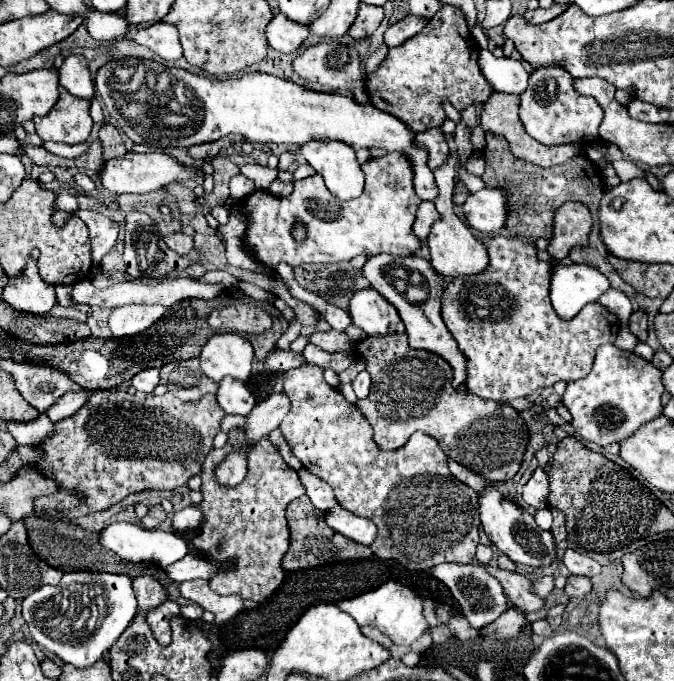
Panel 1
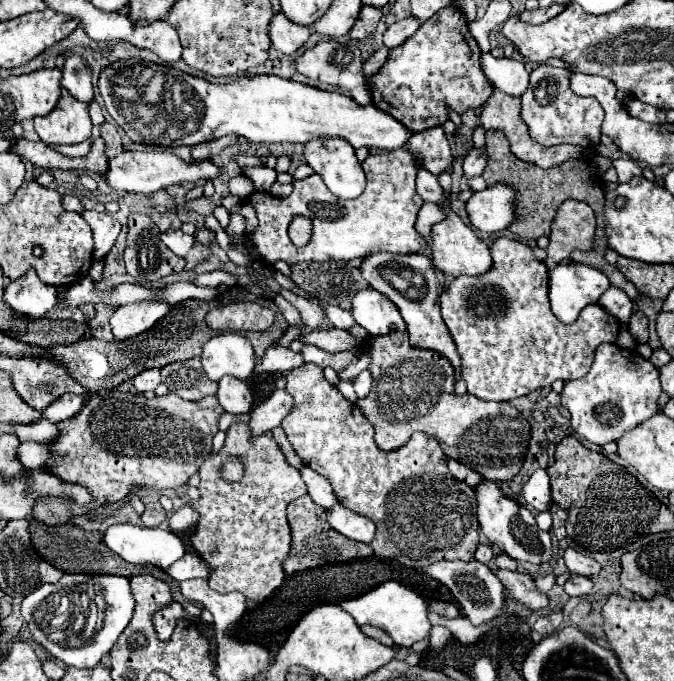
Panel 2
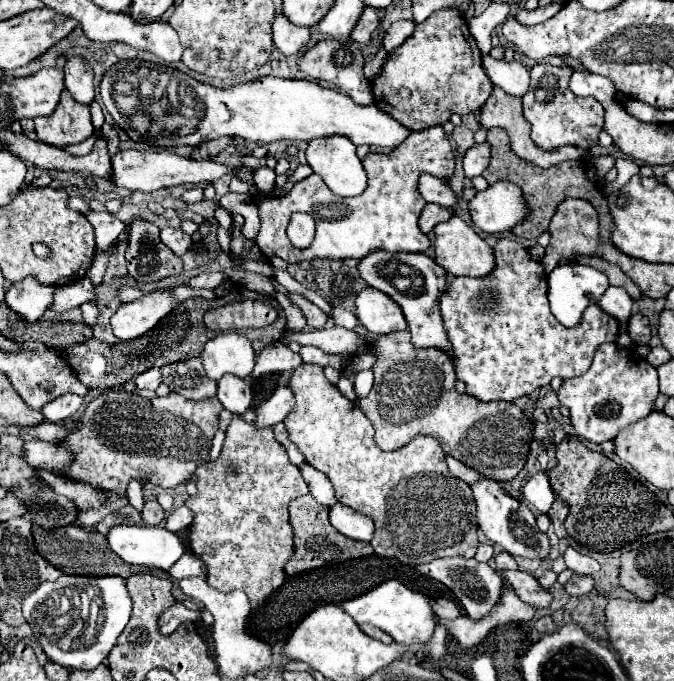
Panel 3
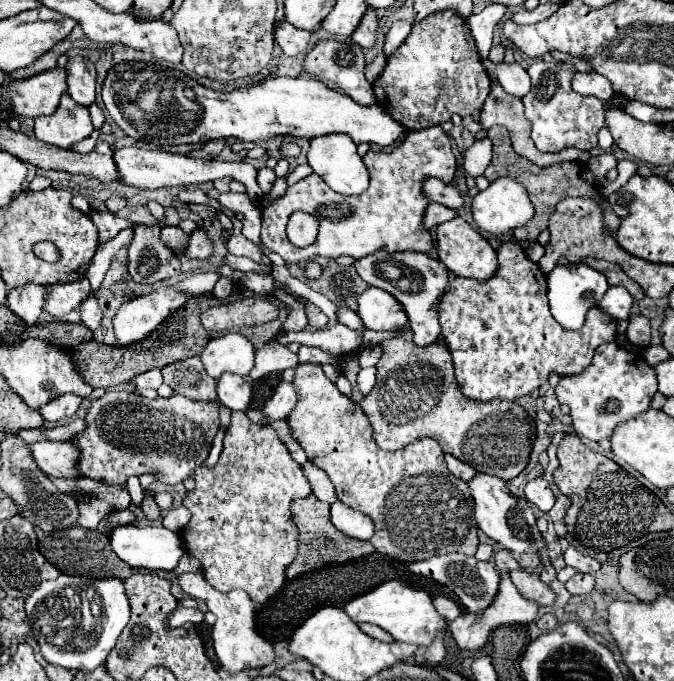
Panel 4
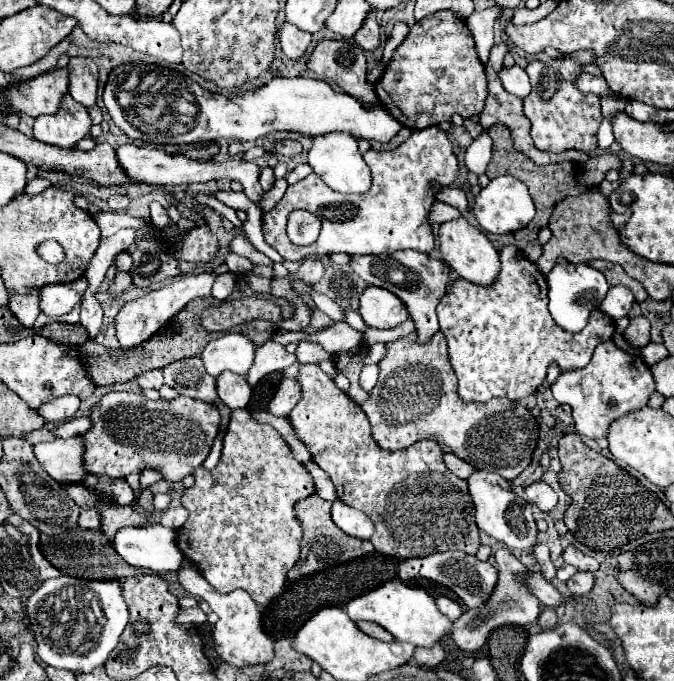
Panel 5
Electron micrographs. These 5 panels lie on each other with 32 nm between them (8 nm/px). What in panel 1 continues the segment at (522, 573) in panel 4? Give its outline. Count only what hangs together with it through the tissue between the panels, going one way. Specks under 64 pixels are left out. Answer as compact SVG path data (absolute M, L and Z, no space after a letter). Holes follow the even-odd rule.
M474 560L474 564L484 566L502 584L504 594L508 596L510 604L514 608L518 608L520 612L530 614L530 612L536 612L536 610L540 610L544 606L544 600L532 594L532 582L526 580L524 576L512 574L512 572L506 572L506 570L500 570L500 568L492 568L490 564L482 564L478 560Z

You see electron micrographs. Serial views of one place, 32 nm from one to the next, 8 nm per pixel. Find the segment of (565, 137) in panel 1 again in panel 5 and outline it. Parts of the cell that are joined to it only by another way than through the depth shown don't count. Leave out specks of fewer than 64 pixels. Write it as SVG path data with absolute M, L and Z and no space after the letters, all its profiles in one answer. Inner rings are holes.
M576 52L560 60L536 60L526 66L526 72L532 82L532 92L524 98L524 114L532 122L532 140L536 148L544 152L564 152L568 148L576 148L586 154L598 148L596 132L602 124L600 98L592 94L582 94L574 88L574 80L580 74L580 64L592 62L592 52Z

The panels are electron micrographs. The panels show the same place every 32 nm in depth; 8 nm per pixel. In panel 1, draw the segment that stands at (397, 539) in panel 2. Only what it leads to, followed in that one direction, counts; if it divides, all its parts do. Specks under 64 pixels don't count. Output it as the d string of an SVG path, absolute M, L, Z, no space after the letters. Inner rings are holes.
M312 364L284 372L284 394L290 398L290 412L280 424L282 436L302 466L334 488L336 500L344 510L376 524L378 536L370 548L380 560L394 560L408 570L422 572L442 562L470 564L474 560L480 528L478 494L466 484L460 484L460 480L454 480L448 472L448 456L432 436L416 432L404 448L392 452L380 450L372 440L372 426L368 420L364 420L360 410L346 402L336 388L330 388L322 376L322 368Z

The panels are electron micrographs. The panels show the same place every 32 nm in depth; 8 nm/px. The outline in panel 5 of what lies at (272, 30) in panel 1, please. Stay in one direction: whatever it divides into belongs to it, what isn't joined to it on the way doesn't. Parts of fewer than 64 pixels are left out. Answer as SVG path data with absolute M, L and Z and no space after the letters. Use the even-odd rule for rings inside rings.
M288 22L278 30L280 48L282 48L282 52L284 52L288 58L292 58L292 60L304 56L306 48L310 46L310 38L312 38L312 36L310 36L308 32L304 32L304 30L300 30L300 28L288 24Z

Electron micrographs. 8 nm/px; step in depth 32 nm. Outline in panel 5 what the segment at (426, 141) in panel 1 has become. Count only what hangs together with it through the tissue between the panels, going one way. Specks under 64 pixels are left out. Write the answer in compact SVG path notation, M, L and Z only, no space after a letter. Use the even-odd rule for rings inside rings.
M438 126L414 130L404 144L390 152L368 150L364 154L364 162L372 172L372 186L364 194L338 194L316 174L288 186L282 200L270 212L264 212L262 234L268 246L280 252L284 260L294 262L304 262L314 256L330 256L334 252L364 256L382 252L392 254L410 248L428 254L434 248L434 234L428 224L428 210L434 200L428 190L428 182L434 180L450 186L458 178L458 160L452 152L448 134ZM292 210L308 210L320 218L322 232L314 244L296 246L290 242L286 234L286 220Z

